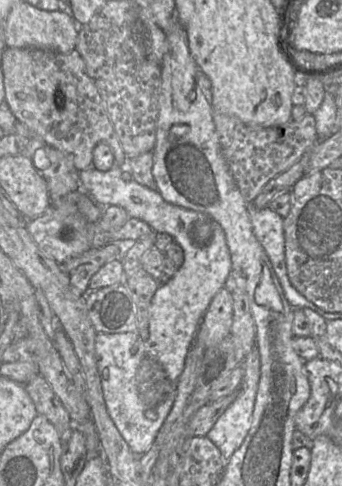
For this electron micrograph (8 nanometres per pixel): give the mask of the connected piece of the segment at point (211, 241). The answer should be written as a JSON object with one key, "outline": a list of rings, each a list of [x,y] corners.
{"outline":[[[91,166],[86,170],[79,171],[80,186],[101,207],[120,206],[127,211],[130,218],[146,222],[155,233],[171,235],[175,243],[180,245],[184,251],[183,264],[167,282],[159,283],[160,286],[151,300],[148,339],[143,340],[137,332],[97,333],[95,337],[97,370],[108,413],[132,453],[141,456],[152,446],[172,408],[177,394],[179,377],[184,370],[187,355],[195,343],[200,321],[211,300],[225,287],[231,272],[231,256],[224,230],[218,222],[204,213],[170,204],[162,198],[158,191],[151,190],[135,181],[124,181],[122,174],[121,166],[118,170],[116,167],[113,171],[105,172]]]}

